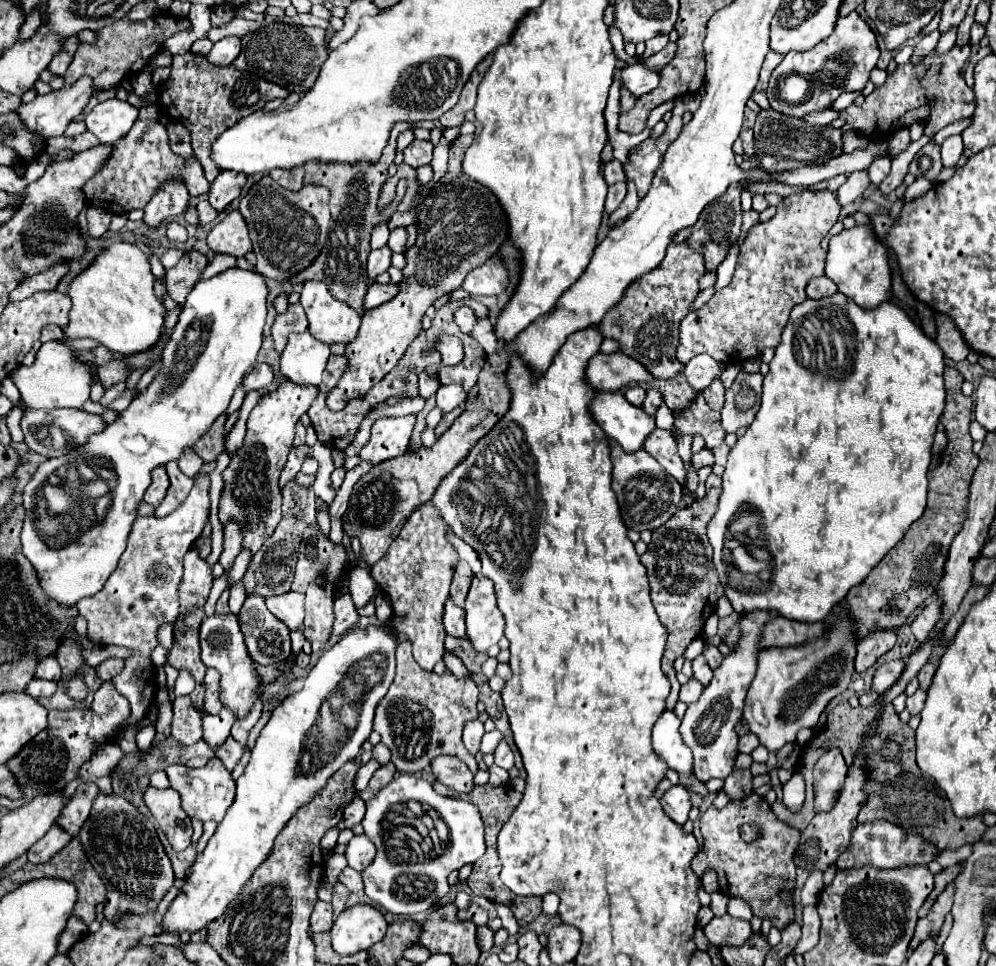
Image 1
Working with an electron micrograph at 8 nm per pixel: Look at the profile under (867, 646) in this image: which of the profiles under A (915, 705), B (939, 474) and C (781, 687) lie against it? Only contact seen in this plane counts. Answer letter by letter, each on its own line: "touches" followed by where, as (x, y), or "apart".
A: apart
B: touches (878, 631)
C: touches (854, 656)

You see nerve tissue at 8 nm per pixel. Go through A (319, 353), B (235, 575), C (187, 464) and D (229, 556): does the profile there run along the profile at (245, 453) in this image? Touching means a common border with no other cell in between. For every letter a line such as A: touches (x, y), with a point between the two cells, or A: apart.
A: touches (299, 384)
B: touches (248, 550)
C: apart
D: touches (241, 530)

